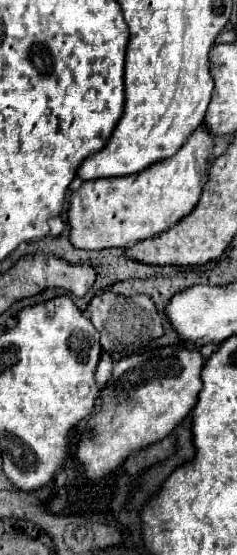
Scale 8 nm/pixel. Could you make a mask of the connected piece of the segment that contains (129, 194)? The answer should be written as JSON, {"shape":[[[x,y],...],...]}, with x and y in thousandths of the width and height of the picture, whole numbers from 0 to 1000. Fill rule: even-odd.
{"shape":[[[844,227],[726,285],[658,292],[608,310],[346,328],[346,335],[304,346],[287,375],[304,443],[346,450],[540,447],[726,411],[835,368],[895,267],[903,252],[886,238]]]}

